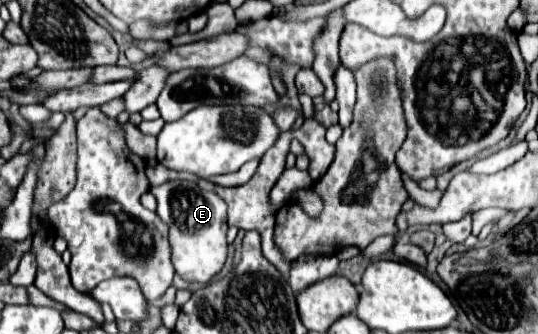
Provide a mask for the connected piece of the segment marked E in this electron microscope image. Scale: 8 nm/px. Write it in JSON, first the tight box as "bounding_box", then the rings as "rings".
{"bounding_box":[150,181,228,283],"rings":[[[166,181],[158,187],[150,187],[150,193],[158,201],[158,217],[170,227],[172,263],[176,273],[190,283],[208,283],[222,269],[228,253],[226,203],[216,193],[204,193],[192,181]]]}

